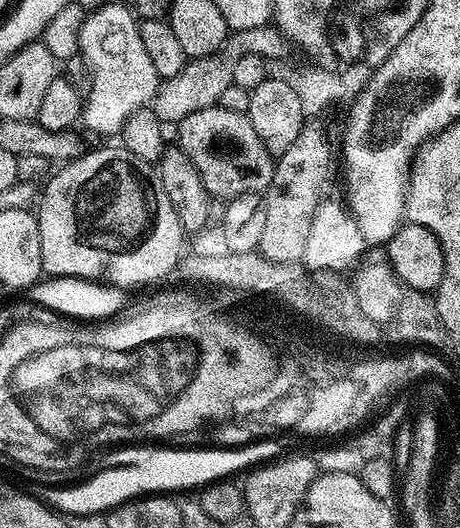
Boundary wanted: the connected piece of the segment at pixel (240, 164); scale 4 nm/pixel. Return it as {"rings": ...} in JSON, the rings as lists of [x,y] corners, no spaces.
{"rings":[[[218,105],[205,111],[193,111],[184,121],[178,122],[177,147],[189,155],[193,167],[201,175],[201,183],[215,199],[232,199],[247,194],[266,194],[273,179],[276,158],[261,143],[247,114],[225,111]]]}

